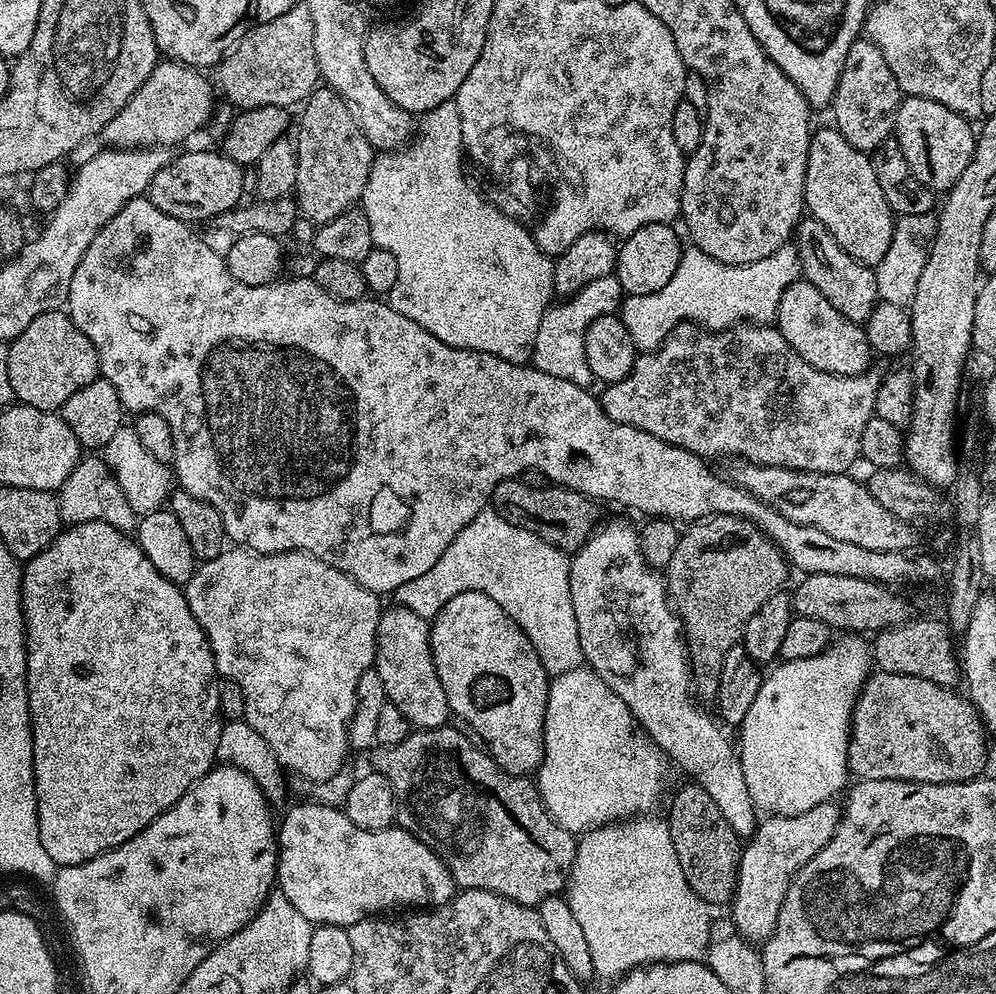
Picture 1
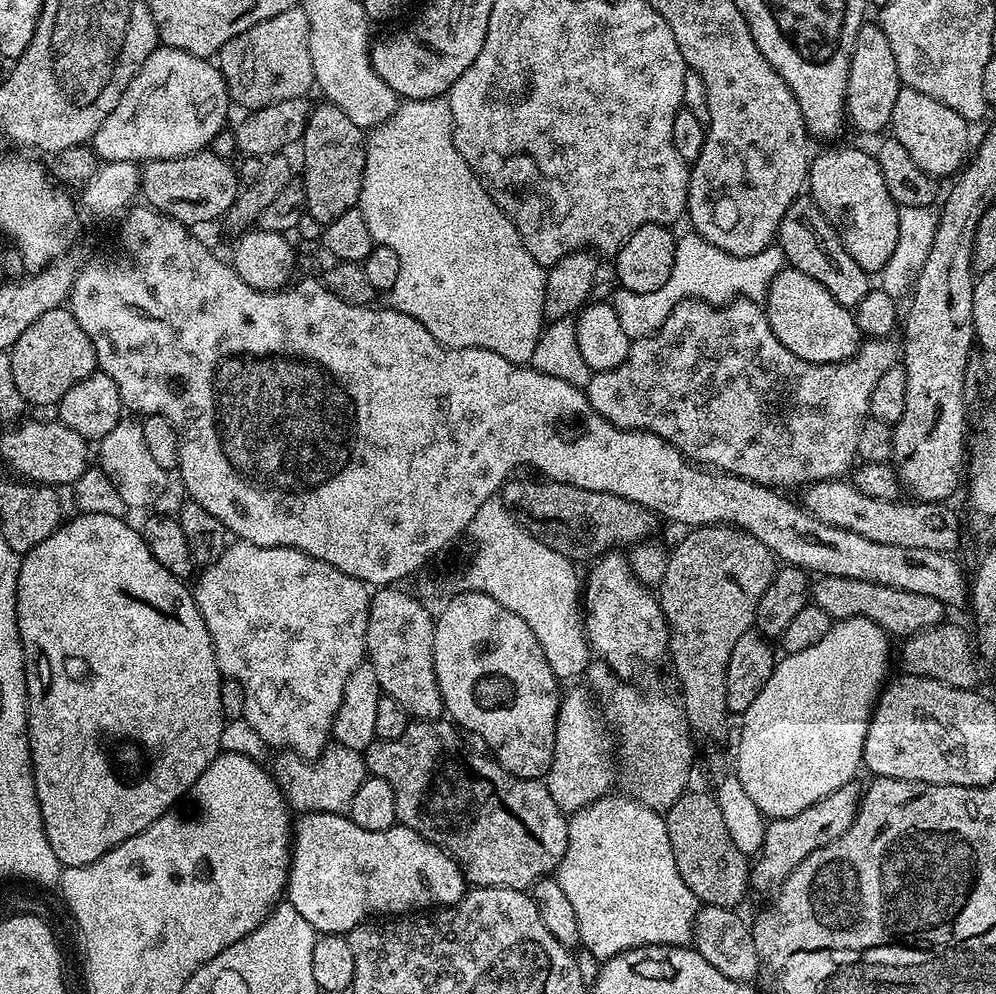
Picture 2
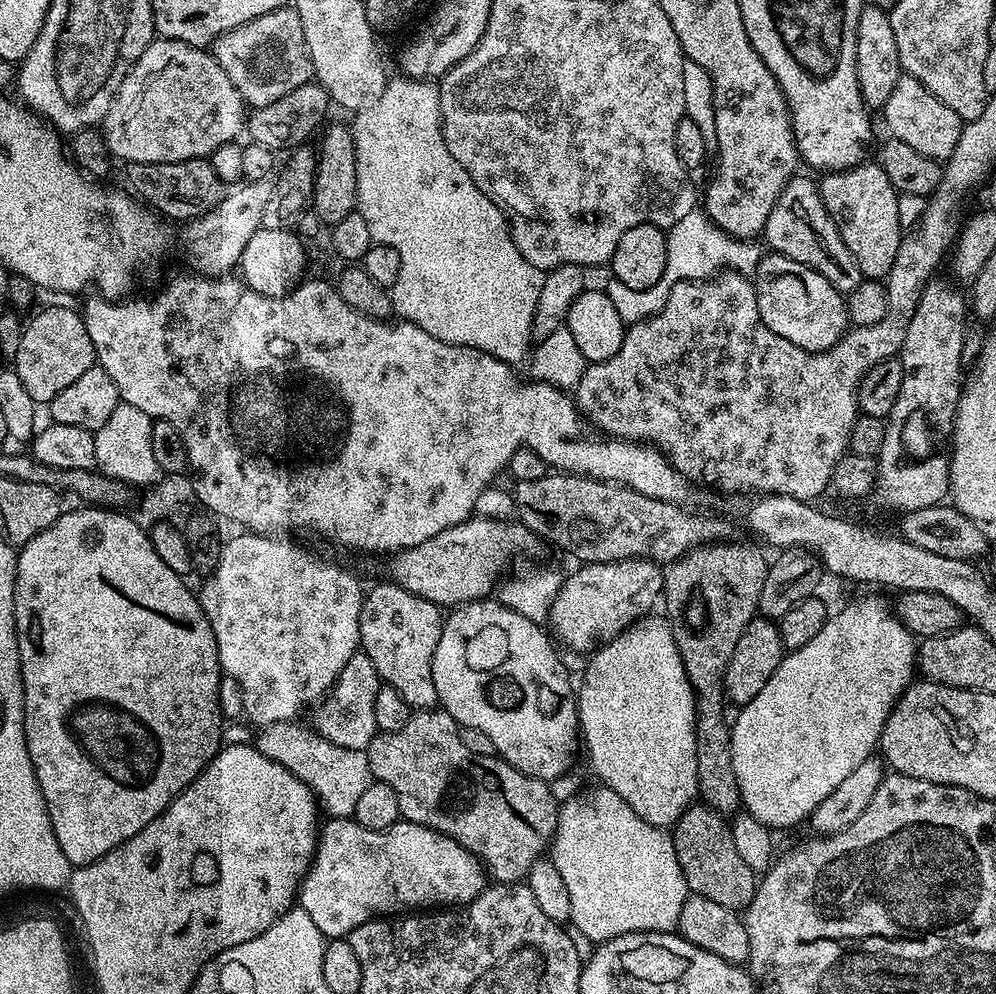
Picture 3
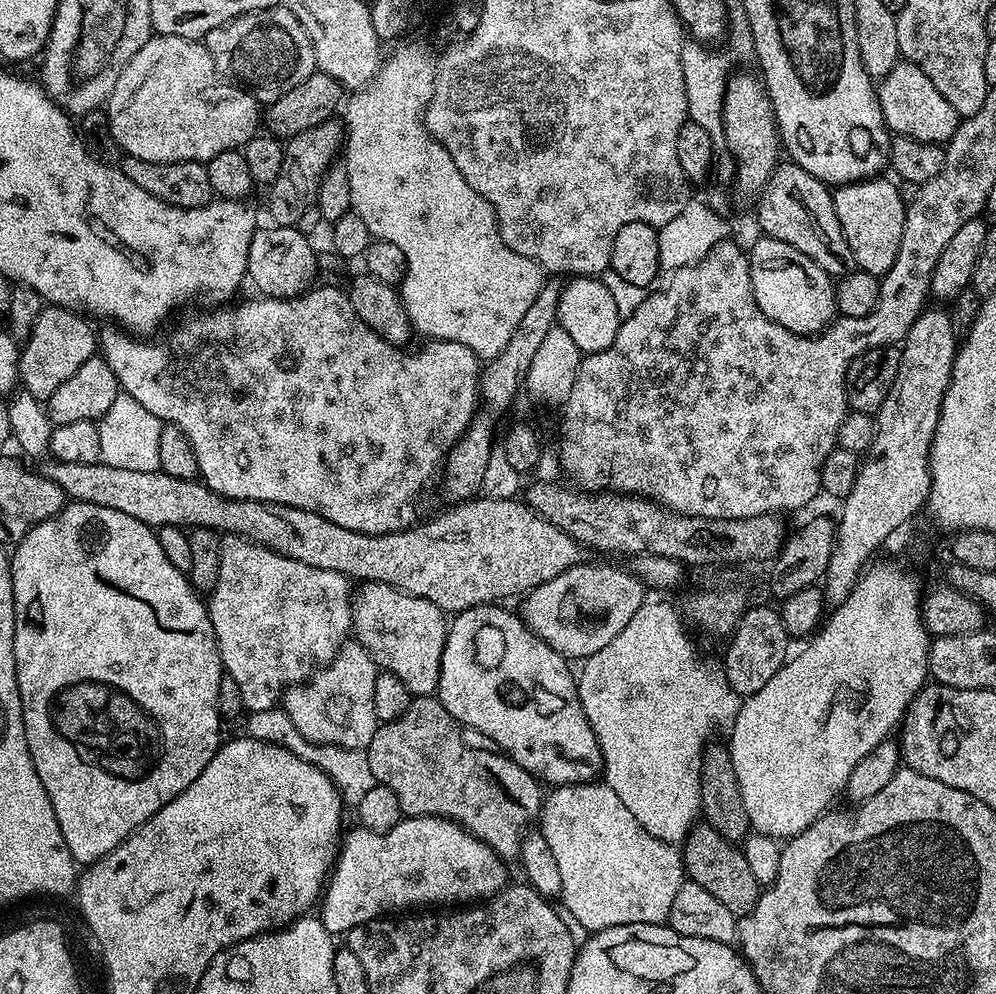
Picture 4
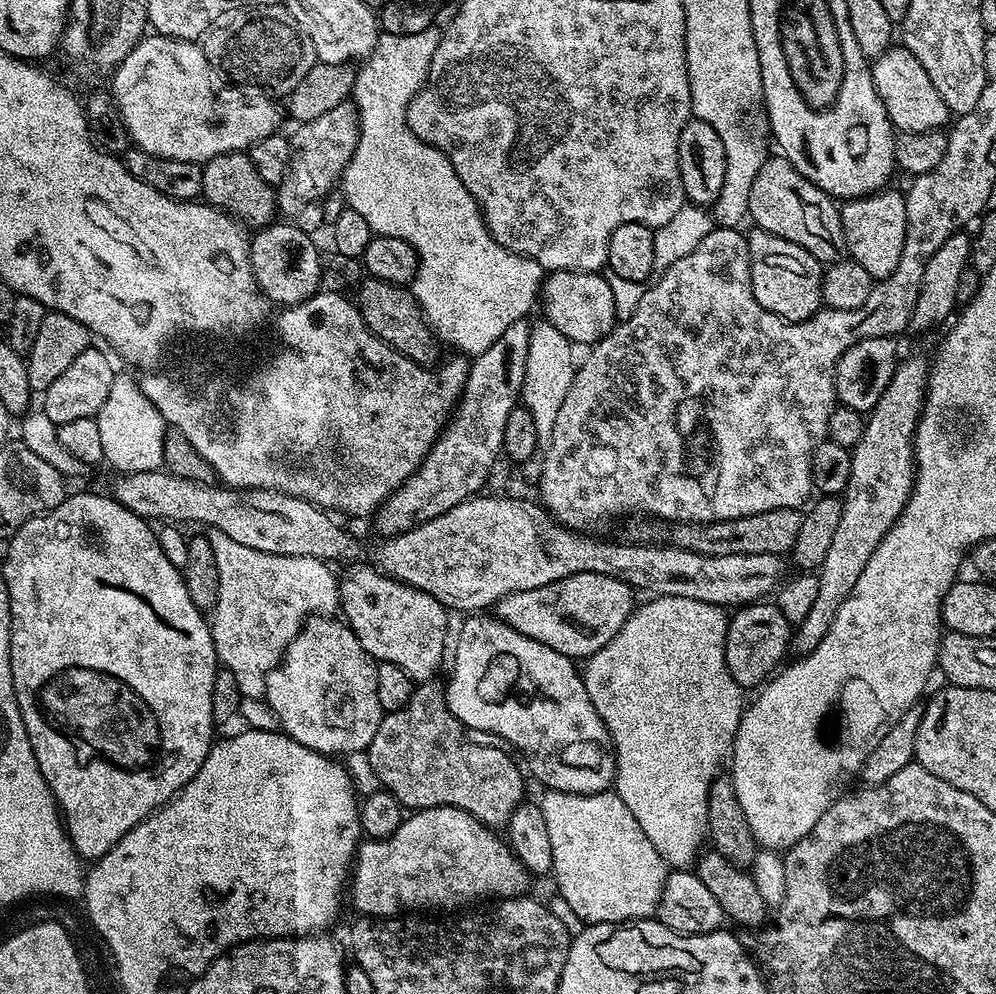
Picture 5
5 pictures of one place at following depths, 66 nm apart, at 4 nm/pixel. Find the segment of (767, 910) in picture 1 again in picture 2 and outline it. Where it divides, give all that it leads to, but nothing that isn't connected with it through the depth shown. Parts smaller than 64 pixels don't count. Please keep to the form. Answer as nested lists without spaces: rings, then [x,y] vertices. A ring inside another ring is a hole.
[[[859,783],[843,784],[838,790],[826,794],[814,806],[806,806],[802,814],[794,814],[790,818],[772,820],[766,830],[766,838],[762,838],[762,850],[751,861],[750,884],[760,892],[771,893],[784,879],[793,872],[806,857],[814,854],[814,850],[822,850],[830,842],[834,842],[854,822],[860,809],[862,788]],[[773,887],[773,888],[772,888]],[[772,888],[772,889],[771,889]]]

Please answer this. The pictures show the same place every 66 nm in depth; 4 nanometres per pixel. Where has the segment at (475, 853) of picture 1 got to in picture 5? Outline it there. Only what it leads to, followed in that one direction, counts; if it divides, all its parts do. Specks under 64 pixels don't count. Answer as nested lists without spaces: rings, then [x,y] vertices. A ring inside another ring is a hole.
[[[420,682],[412,689],[410,702],[402,710],[384,713],[382,722],[374,734],[374,742],[366,750],[370,766],[379,783],[398,798],[401,806],[408,810],[421,808],[457,808],[466,810],[478,822],[487,824],[493,830],[507,825],[519,804],[525,803],[524,776],[521,765],[511,760],[505,749],[491,748],[488,744],[471,744],[469,733],[448,708],[445,689],[436,682]]]

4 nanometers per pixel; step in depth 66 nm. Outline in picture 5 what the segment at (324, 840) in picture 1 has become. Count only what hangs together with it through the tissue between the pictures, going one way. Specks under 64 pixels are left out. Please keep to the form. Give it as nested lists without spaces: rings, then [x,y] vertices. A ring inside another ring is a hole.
[[[421,808],[413,811],[411,815],[403,820],[389,840],[370,840],[365,839],[356,849],[356,858],[354,867],[350,873],[350,904],[357,908],[360,916],[398,916],[404,913],[412,914],[417,910],[415,908],[452,908],[455,904],[468,904],[471,900],[484,900],[487,896],[496,896],[495,898],[511,898],[514,896],[523,896],[529,891],[528,880],[530,873],[528,869],[522,866],[522,862],[512,853],[511,847],[503,839],[500,840],[495,831],[489,828],[487,824],[478,822],[466,810],[457,808]]]

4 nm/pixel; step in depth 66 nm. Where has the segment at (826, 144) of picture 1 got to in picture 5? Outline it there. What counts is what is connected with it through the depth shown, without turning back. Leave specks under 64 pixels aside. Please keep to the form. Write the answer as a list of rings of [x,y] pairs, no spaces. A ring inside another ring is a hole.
[[[881,190],[873,192],[870,196],[858,196],[855,200],[846,200],[839,205],[842,234],[847,255],[866,274],[870,274],[873,281],[885,280],[894,270],[898,270],[898,261],[902,258],[902,246],[906,243],[906,202],[905,193],[897,190]]]

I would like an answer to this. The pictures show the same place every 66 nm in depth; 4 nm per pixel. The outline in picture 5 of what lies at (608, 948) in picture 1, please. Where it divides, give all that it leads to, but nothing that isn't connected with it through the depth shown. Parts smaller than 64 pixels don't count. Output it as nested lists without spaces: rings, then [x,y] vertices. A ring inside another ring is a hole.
[[[551,790],[543,794],[538,803],[554,853],[551,875],[556,876],[569,910],[585,925],[649,919],[660,901],[670,866],[654,850],[654,842],[646,838],[646,830],[638,826],[626,802],[612,790],[589,796]]]

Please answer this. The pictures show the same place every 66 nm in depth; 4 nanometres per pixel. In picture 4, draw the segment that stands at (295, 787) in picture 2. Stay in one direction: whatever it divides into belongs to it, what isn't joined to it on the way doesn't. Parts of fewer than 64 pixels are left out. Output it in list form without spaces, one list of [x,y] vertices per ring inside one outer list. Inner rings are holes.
[[[281,707],[251,712],[247,715],[245,733],[254,740],[265,744],[280,745],[290,750],[295,756],[310,762],[318,769],[322,769],[327,776],[335,782],[341,796],[341,801],[350,808],[362,802],[367,791],[376,785],[373,770],[370,767],[369,756],[365,749],[330,746],[329,744],[310,743],[304,735],[300,734],[288,715]]]

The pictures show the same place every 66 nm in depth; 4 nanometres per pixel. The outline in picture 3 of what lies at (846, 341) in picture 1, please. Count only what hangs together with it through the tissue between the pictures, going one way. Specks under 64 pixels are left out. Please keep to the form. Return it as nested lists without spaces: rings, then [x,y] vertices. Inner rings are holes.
[[[779,254],[763,257],[754,273],[758,314],[778,338],[794,342],[807,352],[825,352],[844,337],[850,327],[845,297],[822,274]]]

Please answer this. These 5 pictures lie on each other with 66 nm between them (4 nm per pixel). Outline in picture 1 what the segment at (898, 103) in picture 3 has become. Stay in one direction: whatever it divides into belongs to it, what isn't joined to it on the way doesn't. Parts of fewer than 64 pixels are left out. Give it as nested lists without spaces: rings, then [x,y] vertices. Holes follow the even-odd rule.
[[[904,96],[897,110],[894,139],[906,154],[914,178],[937,194],[947,193],[948,189],[962,178],[962,170],[970,166],[970,158],[976,149],[977,133],[973,125],[954,110],[934,102],[930,98]]]

